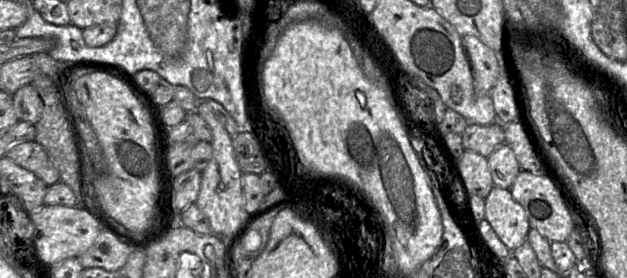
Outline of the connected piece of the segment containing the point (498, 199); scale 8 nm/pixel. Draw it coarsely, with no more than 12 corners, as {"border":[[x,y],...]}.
{"border":[[494,186],[485,198],[485,219],[510,250],[530,229],[509,189]]}

